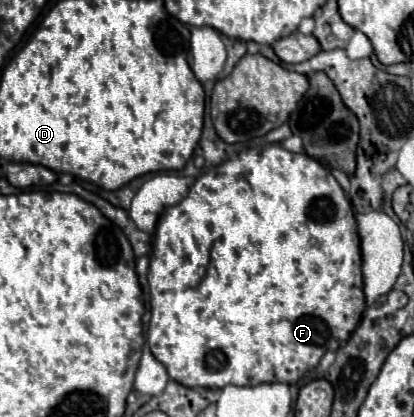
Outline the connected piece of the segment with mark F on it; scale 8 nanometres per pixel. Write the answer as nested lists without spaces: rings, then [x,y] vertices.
[[[268,146],[264,150],[248,150],[238,154],[234,160],[214,166],[194,180],[190,192],[178,204],[166,208],[160,214],[154,246],[150,254],[150,326],[148,326],[148,348],[158,362],[164,364],[168,376],[182,386],[188,388],[224,388],[228,384],[234,386],[250,386],[250,384],[266,384],[266,382],[282,382],[296,384],[308,370],[314,370],[326,348],[336,352],[346,338],[354,332],[360,322],[360,314],[364,312],[364,294],[362,294],[362,262],[358,248],[358,224],[354,220],[354,210],[336,182],[336,178],[322,168],[320,162],[310,158],[308,154],[294,154],[284,150],[282,146]]]

